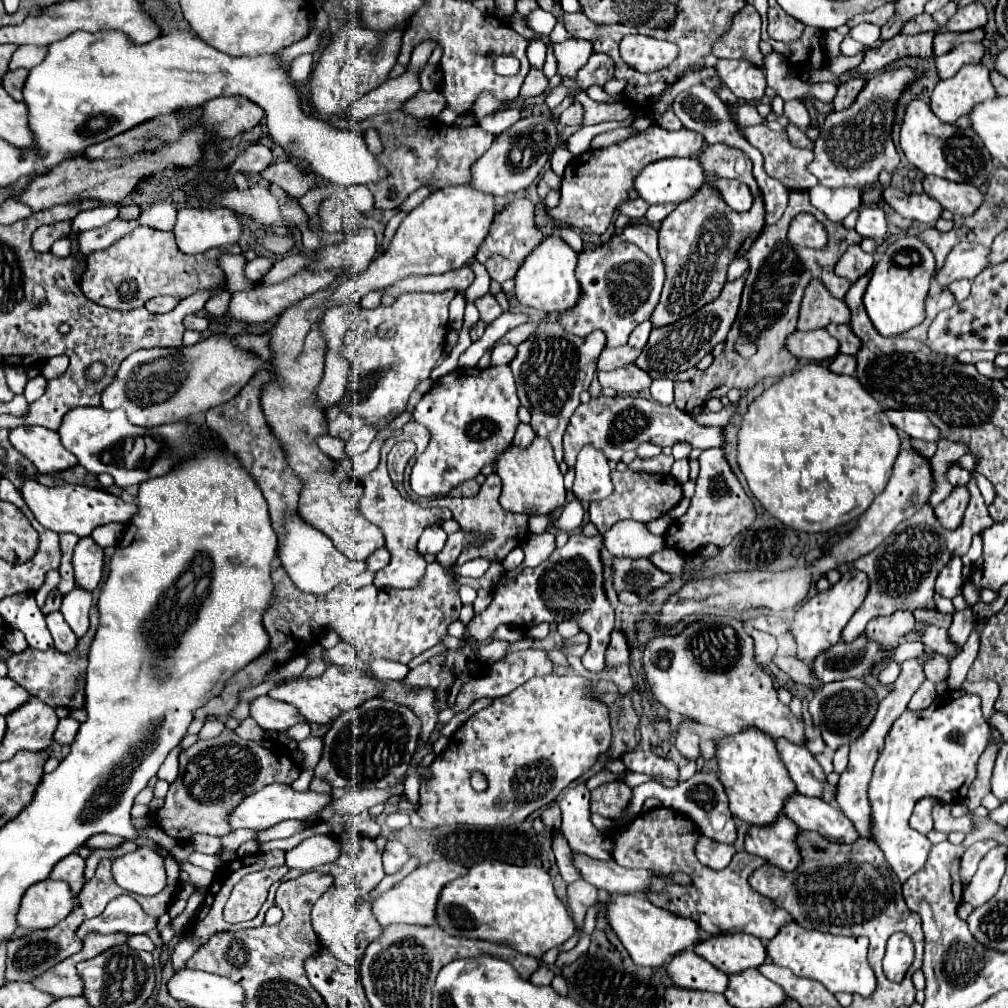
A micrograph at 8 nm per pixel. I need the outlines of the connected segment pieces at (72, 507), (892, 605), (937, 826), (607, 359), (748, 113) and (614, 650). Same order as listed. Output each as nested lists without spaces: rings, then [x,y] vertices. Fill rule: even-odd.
[[[26,480],[22,488],[22,496],[28,508],[32,510],[32,514],[36,516],[36,520],[44,528],[54,530],[54,532],[72,532],[78,538],[90,536],[94,528],[110,524],[110,522],[128,524],[138,512],[136,504],[128,504],[120,496],[94,490],[94,488],[86,488],[86,486],[78,486],[78,484],[62,484],[56,488],[46,488],[38,484],[36,480]]]
[[[970,480],[966,484],[970,492],[970,502],[962,520],[962,526],[954,532],[946,532],[938,520],[934,520],[934,510],[926,504],[922,510],[918,510],[910,520],[904,520],[874,552],[862,556],[862,560],[856,562],[856,568],[866,572],[870,578],[870,590],[868,596],[858,608],[858,612],[852,616],[848,626],[842,632],[842,640],[854,640],[860,632],[864,632],[868,620],[876,616],[888,616],[896,610],[916,610],[916,608],[934,608],[934,582],[938,578],[938,572],[952,556],[964,556],[970,548],[972,536],[980,534],[988,526],[994,524],[994,520],[988,514],[988,508],[982,500],[980,490],[976,488],[976,482]]]
[[[936,804],[932,810],[932,820],[934,820],[934,830],[940,830],[940,832],[970,834],[976,828],[976,824],[974,824],[974,820],[970,816],[952,818],[948,804]]]
[[[624,344],[624,346],[616,346],[616,348],[604,348],[598,360],[598,370],[614,370],[614,368],[622,368],[630,362],[634,362],[638,358],[638,350],[634,350],[632,346]]]
[[[750,104],[740,106],[732,116],[734,116],[734,120],[736,120],[738,124],[762,124],[762,122],[764,122],[764,118],[762,118],[762,116],[756,112],[756,108],[750,106]]]
[[[614,630],[610,636],[610,646],[606,650],[606,664],[626,664],[630,658],[630,648],[622,630]]]

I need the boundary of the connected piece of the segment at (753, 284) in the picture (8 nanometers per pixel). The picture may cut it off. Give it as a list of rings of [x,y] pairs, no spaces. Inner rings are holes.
[[[792,192],[784,216],[778,220],[778,224],[764,228],[758,240],[752,244],[750,252],[746,254],[750,262],[750,270],[748,270],[746,286],[742,292],[742,304],[728,332],[724,352],[716,356],[714,362],[704,372],[698,372],[692,368],[692,370],[686,370],[674,376],[674,404],[682,412],[690,414],[696,408],[702,408],[710,398],[724,398],[728,390],[732,388],[746,392],[746,390],[752,390],[764,378],[782,378],[784,374],[794,372],[798,368],[798,358],[788,352],[786,338],[796,332],[798,310],[800,310],[804,290],[812,278],[818,278],[824,282],[826,290],[834,298],[844,298],[850,288],[850,282],[846,278],[836,276],[834,266],[840,260],[840,256],[846,252],[846,248],[850,244],[860,244],[860,240],[862,238],[858,236],[856,230],[846,230],[844,226],[830,222],[820,210],[816,210],[808,200],[808,192]],[[802,212],[812,214],[826,226],[826,232],[828,232],[826,248],[808,250],[808,248],[800,248],[788,242],[786,238],[788,224],[792,222],[794,216]],[[748,342],[754,342],[758,350],[754,356],[742,358],[734,350],[734,346],[748,344]]]

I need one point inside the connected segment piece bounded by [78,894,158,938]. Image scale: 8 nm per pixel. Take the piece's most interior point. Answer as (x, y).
(123, 913)

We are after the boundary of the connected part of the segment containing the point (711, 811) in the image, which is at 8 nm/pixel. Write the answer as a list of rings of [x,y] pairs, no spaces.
[[[702,772],[692,776],[686,782],[676,784],[674,788],[668,788],[656,780],[650,780],[646,784],[640,784],[634,788],[634,808],[630,808],[630,812],[640,812],[642,804],[646,798],[656,796],[662,800],[662,804],[666,808],[672,808],[684,816],[688,816],[696,828],[700,830],[700,834],[716,840],[716,842],[724,842],[724,844],[734,844],[736,842],[736,826],[734,826],[734,818],[728,810],[728,796],[724,792],[724,786],[718,778],[718,772]]]

